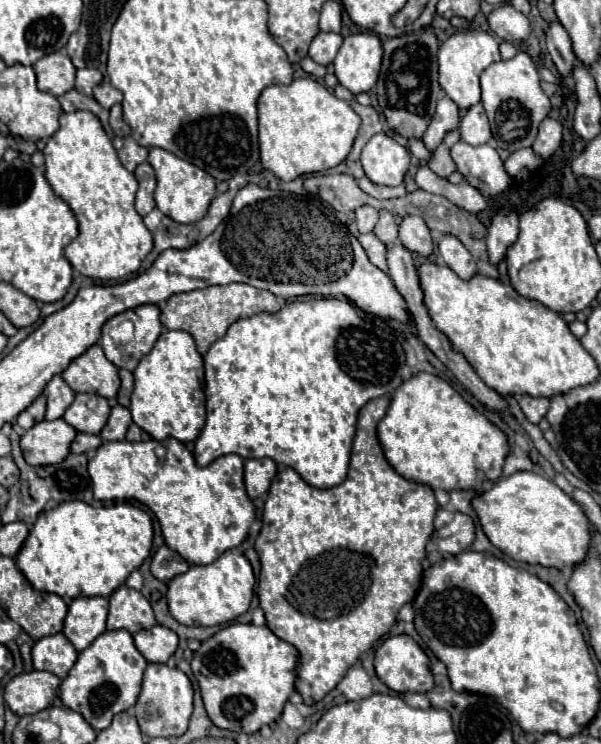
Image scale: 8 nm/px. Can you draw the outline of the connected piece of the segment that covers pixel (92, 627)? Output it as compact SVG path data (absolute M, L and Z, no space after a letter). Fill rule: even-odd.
M77 597L69 605L63 635L73 643L77 651L83 651L93 643L97 635L105 631L109 601L105 597Z

